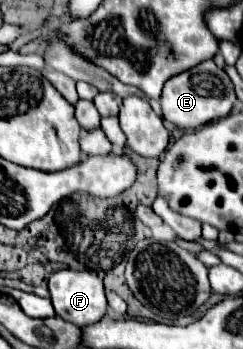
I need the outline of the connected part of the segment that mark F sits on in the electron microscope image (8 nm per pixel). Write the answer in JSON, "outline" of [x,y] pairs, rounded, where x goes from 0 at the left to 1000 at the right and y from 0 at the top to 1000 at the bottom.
{"outline":[[[239,774],[198,802],[222,888],[305,934],[362,934],[436,905],[436,848],[412,797],[379,779]]]}

